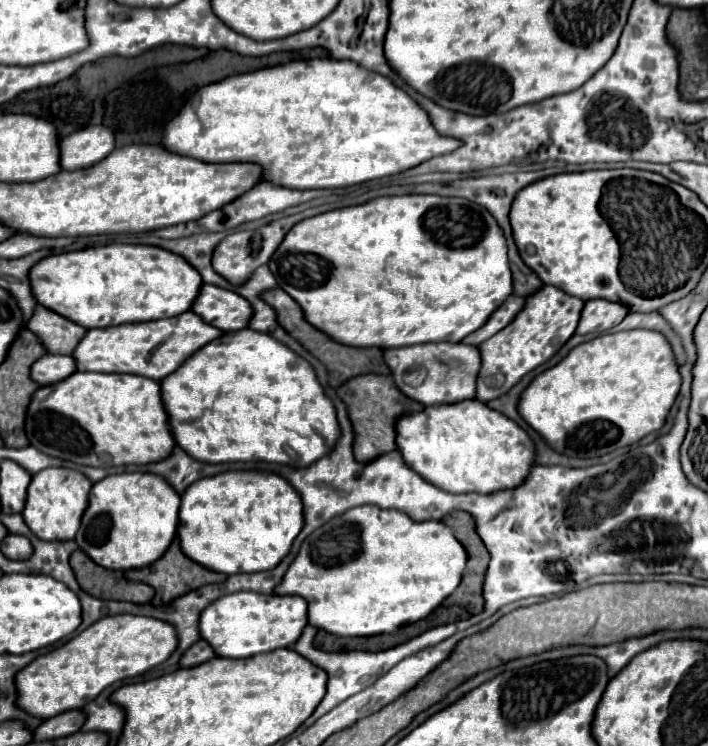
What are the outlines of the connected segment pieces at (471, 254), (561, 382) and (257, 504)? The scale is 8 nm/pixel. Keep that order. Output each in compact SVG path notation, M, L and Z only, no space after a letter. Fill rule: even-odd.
M440 195L378 197L378 199L372 199L372 201L356 205L356 207L334 209L328 213L304 219L290 229L286 239L280 243L278 251L272 255L268 267L274 273L278 287L282 287L302 307L306 319L314 327L324 331L334 341L350 345L350 347L392 349L392 347L406 347L406 345L432 343L432 341L458 343L466 335L470 335L478 327L482 327L482 323L486 323L486 319L514 293L514 279L512 279L510 265L508 265L506 239L502 235L502 229L498 227L496 219L490 215L490 211L486 211L484 207L478 207L478 203L470 203L468 199L460 199L460 197L440 197Z
M632 329L600 335L574 347L558 365L540 373L520 395L518 411L548 445L568 457L602 457L660 431L678 397L682 375L668 339L652 329Z
M228 471L204 477L182 493L178 539L182 553L210 571L258 573L274 569L288 555L302 525L302 499L286 479L274 473Z

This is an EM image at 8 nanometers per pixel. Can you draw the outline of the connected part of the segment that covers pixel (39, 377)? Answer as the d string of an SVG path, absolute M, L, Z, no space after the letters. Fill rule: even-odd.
M44 355L32 365L32 379L38 385L54 385L76 373L76 363L68 355Z

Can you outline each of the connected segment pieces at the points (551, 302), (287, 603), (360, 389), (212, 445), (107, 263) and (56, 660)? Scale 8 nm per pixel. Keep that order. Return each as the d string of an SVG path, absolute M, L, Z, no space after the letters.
M544 285L540 291L530 295L526 299L526 307L518 313L510 327L504 327L502 331L498 331L498 335L486 339L486 343L478 347L482 355L482 369L478 375L476 393L478 399L482 403L488 403L508 393L526 373L550 361L558 353L558 349L574 335L582 307L582 299L572 297L552 285Z
M240 591L224 595L210 603L200 615L202 639L214 649L218 657L246 659L258 653L268 653L292 645L306 627L306 601L298 595L260 595L254 591Z
M360 375L350 379L338 389L340 399L348 405L348 413L354 425L356 441L354 441L354 455L360 463L370 463L378 455L398 451L396 445L396 421L402 415L422 411L424 405L406 397L394 383L392 377L384 375Z
M242 329L236 333L224 333L214 343L208 343L206 347L202 347L202 351L194 353L192 359L186 359L186 365L182 369L174 371L174 375L170 375L170 379L162 379L160 385L162 385L162 399L164 399L166 411L170 415L170 425L172 425L176 443L190 457L204 461L204 463L266 461L266 463L280 463L280 465L290 465L290 467L310 467L310 463L314 463L314 459L322 459L322 455L326 455L326 451L330 451L330 447L334 447L334 443L338 441L336 409L334 409L332 401L328 399L328 395L324 393L322 385L318 383L314 367L304 357L300 357L296 351L292 351L290 347L286 347L284 343L278 343L272 335L262 335L262 333L250 331L250 329Z
M106 245L106 247L88 247L82 251L50 255L36 263L30 271L32 293L40 305L50 307L52 311L64 315L66 319L86 327L110 327L124 323L144 323L158 321L182 315L192 309L192 303L202 289L202 275L190 267L180 255L170 255L170 251L154 245Z
M108 615L18 671L14 679L18 707L38 719L80 709L112 683L136 677L166 661L176 649L176 643L176 631L170 623L140 615Z

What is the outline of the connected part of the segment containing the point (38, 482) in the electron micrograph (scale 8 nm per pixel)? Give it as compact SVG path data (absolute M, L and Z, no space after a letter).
M48 467L32 477L22 517L26 525L32 529L32 533L44 541L74 539L80 527L80 517L88 505L90 489L92 489L92 481L80 471L64 469L64 467Z

